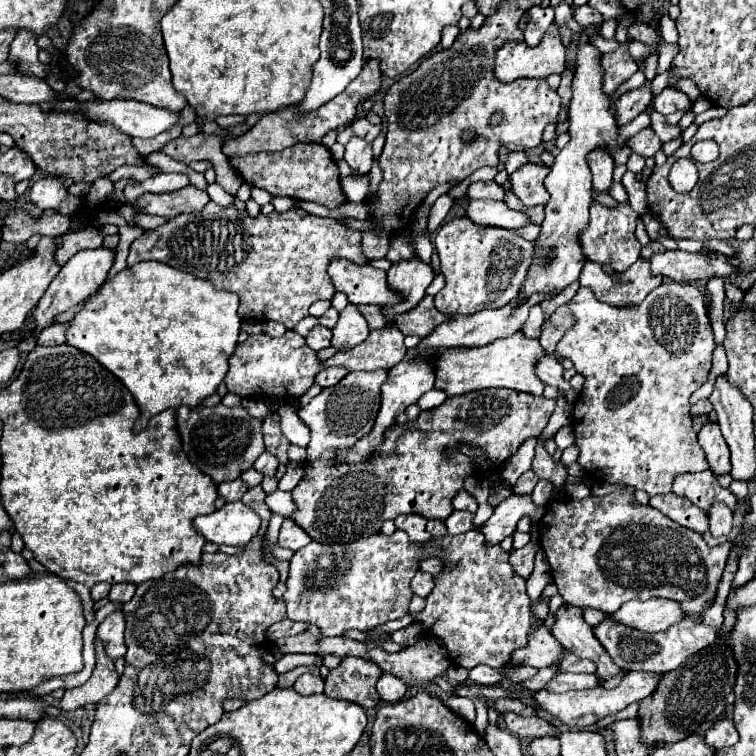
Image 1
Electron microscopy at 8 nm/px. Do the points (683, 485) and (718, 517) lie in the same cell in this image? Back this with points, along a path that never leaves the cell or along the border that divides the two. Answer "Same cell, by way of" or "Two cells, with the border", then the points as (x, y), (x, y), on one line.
Two cells, with the border (707, 513), (708, 511), (711, 511), (711, 508), (714, 507), (716, 503), (726, 504), (734, 512)

